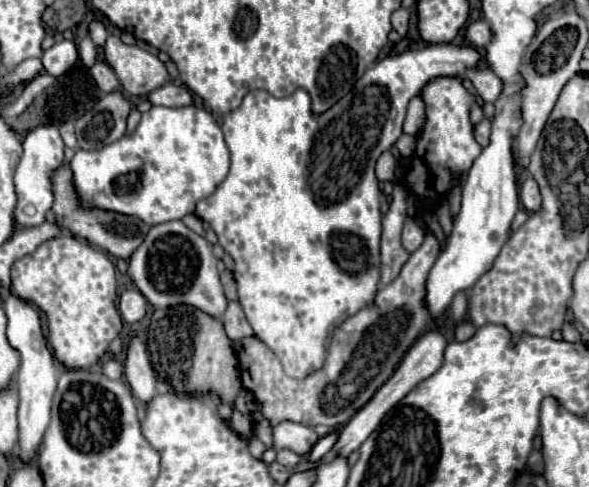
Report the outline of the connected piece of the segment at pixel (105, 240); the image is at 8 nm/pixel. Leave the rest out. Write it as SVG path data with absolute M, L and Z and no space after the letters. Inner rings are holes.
M66 149L66 157L64 163L54 171L52 177L52 193L54 193L54 203L52 203L52 217L60 227L66 227L68 231L72 231L76 237L86 239L90 245L114 255L114 257L122 257L128 259L132 255L132 249L136 249L136 245L140 245L140 241L144 241L146 233L148 233L148 225L142 223L138 217L128 217L122 213L114 213L114 211L106 211L100 207L82 207L78 191L74 187L74 179L72 179L72 169L70 169L70 159L72 159L74 151Z

